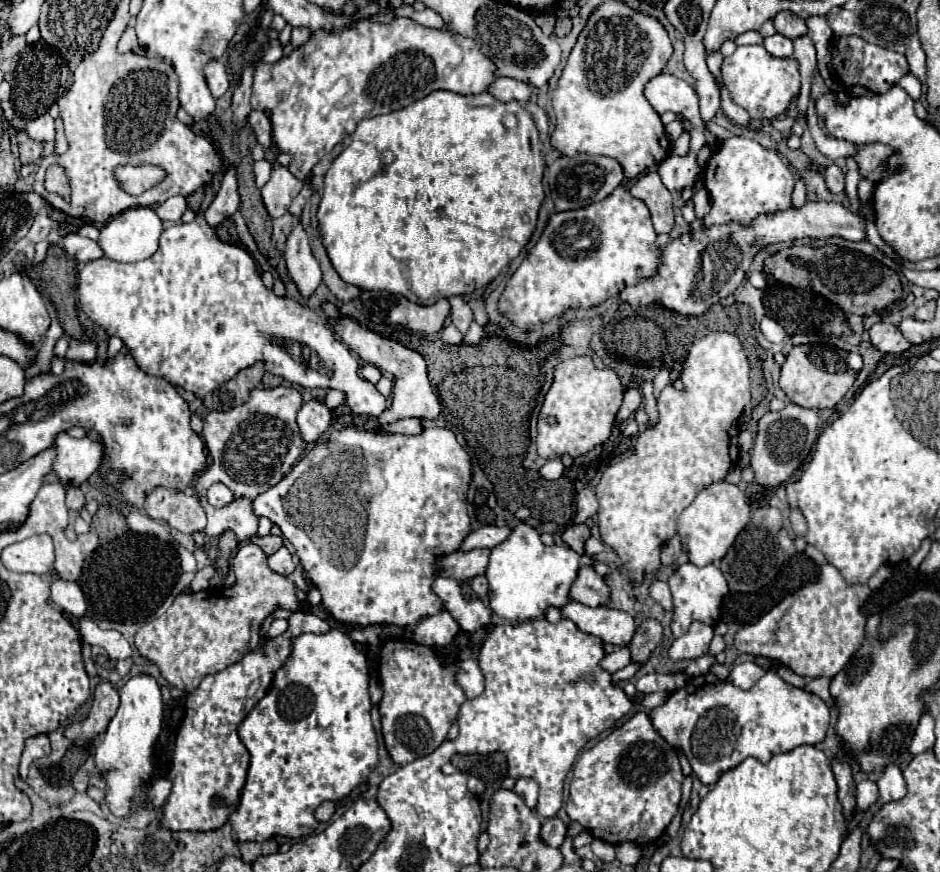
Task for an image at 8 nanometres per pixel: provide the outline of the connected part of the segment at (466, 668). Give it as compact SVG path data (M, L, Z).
M462 660L456 670L456 684L464 690L466 698L476 698L484 692L484 676L478 660Z

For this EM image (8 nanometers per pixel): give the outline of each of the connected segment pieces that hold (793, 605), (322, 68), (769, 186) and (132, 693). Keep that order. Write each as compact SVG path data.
M822 564L816 582L788 594L758 622L744 626L734 636L734 644L738 652L778 660L798 676L832 678L846 666L864 640L866 618L860 610L862 600L858 600L858 594L858 586L848 586L834 566Z
M394 18L386 24L374 20L358 20L340 32L316 30L308 42L294 48L290 56L282 56L276 64L262 62L256 68L252 108L268 112L272 122L272 138L280 152L292 154L288 170L304 180L322 156L326 156L344 136L356 130L360 120L400 110L434 90L450 90L456 94L480 94L494 82L494 66L476 50L474 42L452 32L426 28L410 18Z
M732 136L720 144L704 166L704 186L712 200L712 210L704 218L706 226L724 224L730 220L752 222L756 214L774 214L792 206L794 176L786 162L774 150L766 150L756 140Z
M136 674L120 688L120 708L110 720L102 742L96 746L96 766L104 770L108 784L106 802L116 816L128 816L138 786L152 774L152 750L162 726L162 692L158 682L148 674Z

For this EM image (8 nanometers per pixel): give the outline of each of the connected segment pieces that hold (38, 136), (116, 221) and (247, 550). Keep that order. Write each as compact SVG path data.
M44 114L26 124L26 132L36 142L52 142L54 140L54 120L50 114Z
M130 208L100 228L98 246L108 260L116 262L140 262L150 258L158 250L158 240L162 234L162 220L152 208Z
M244 544L234 558L234 568L236 568L236 584L232 588L212 588L212 590L204 590L196 594L180 594L174 598L172 606L160 618L144 624L136 634L136 648L140 656L154 660L162 676L184 692L194 692L206 676L216 674L228 668L230 664L236 664L244 654L252 652L256 644L260 642L258 630L262 622L274 610L280 610L280 608L290 610L290 612L300 610L296 584L288 580L286 576L276 574L268 568L268 558L260 546Z

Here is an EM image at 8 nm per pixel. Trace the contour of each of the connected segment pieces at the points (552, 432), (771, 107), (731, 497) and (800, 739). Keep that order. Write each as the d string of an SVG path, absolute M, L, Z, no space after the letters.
M588 356L564 360L554 374L554 384L538 418L538 454L556 458L570 454L572 458L600 446L612 432L616 412L622 404L622 382L612 370L598 370Z
M738 46L732 56L726 56L720 68L724 86L730 98L742 106L754 120L772 120L786 112L792 98L800 92L798 62L790 58L776 58L764 50L764 46Z
M714 482L698 492L694 502L680 514L678 518L678 532L686 542L688 560L696 566L718 564L722 556L732 546L738 532L750 520L750 506L744 498L744 492L736 484L728 482Z
M766 672L760 682L756 682L756 686L752 686L750 690L740 690L736 686L732 686L730 682L722 682L716 680L714 684L708 678L696 678L694 688L684 686L676 692L672 692L668 696L668 700L654 708L650 718L654 728L676 748L682 748L682 752L686 754L694 776L706 784L712 786L718 782L718 778L738 766L742 760L746 758L756 758L760 762L768 762L774 754L780 754L784 750L792 750L800 744L818 744L824 740L828 724L830 724L830 710L824 704L822 698L818 698L816 694L810 694L802 688L796 688L792 684L786 684L776 672Z

